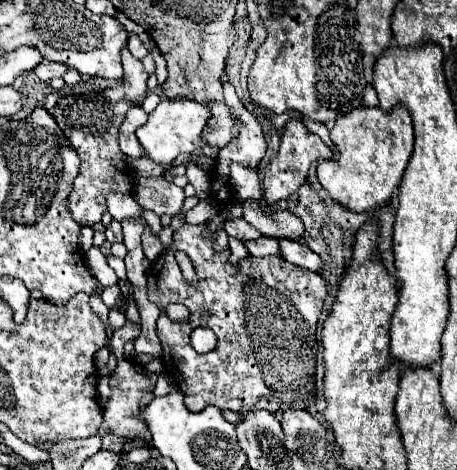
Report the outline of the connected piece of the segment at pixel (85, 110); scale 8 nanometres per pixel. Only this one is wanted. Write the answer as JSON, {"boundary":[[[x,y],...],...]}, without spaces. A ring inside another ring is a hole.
{"boundary":[[[128,48],[120,50],[124,66],[124,82],[118,88],[96,94],[76,94],[62,96],[52,110],[58,126],[68,136],[72,148],[80,156],[80,174],[74,180],[74,188],[68,196],[68,208],[82,226],[94,226],[100,222],[106,212],[106,196],[110,192],[126,192],[126,156],[118,148],[118,126],[122,124],[126,110],[134,104],[140,104],[146,98],[146,80],[148,74],[138,58],[130,54]]]}

